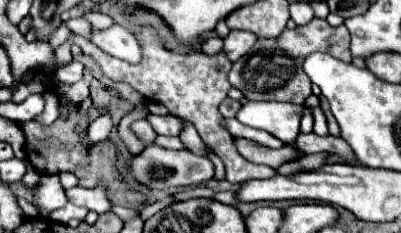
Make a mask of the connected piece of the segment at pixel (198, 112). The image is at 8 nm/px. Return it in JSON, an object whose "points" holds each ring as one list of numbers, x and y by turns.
{"points":[[149,27,141,29,139,43,143,47,143,59,137,65,123,63,103,51,99,51,93,43,87,43,87,41,81,45,81,49,85,55,91,55,101,65,103,73,107,77,111,77,113,81,129,83,145,99,163,103,169,109,169,113,177,113,181,119,193,123,193,127,197,129,203,143,213,147,215,155,223,161,229,183,245,183,247,179,267,179,267,177,275,175,275,169,265,167,265,165,255,165,255,163,249,163,247,159,243,159,239,155,239,151,235,151,233,137,221,127,223,117,219,113,219,105,227,97,227,91,231,89,231,85,227,81,227,73,233,65,223,53,209,57,203,51,189,51,189,55,167,51,161,45,161,41,157,41,157,33]]}

